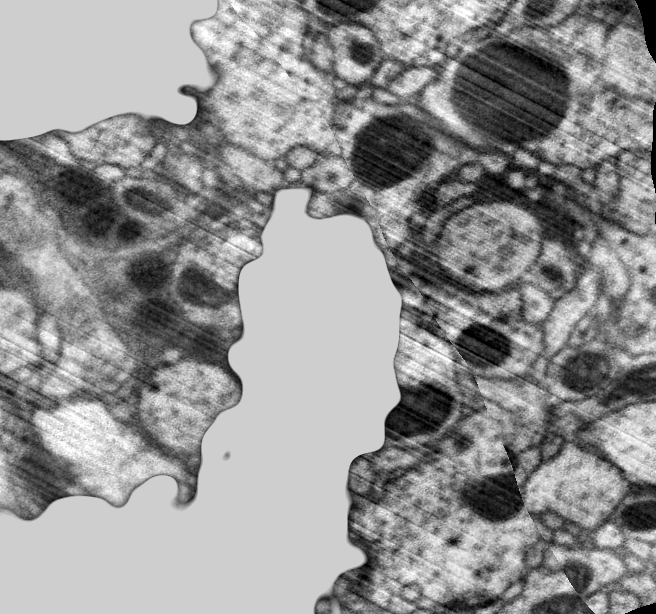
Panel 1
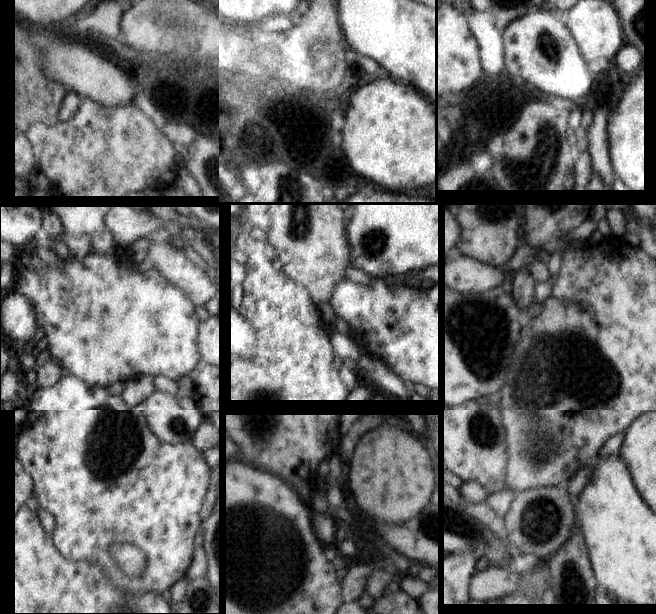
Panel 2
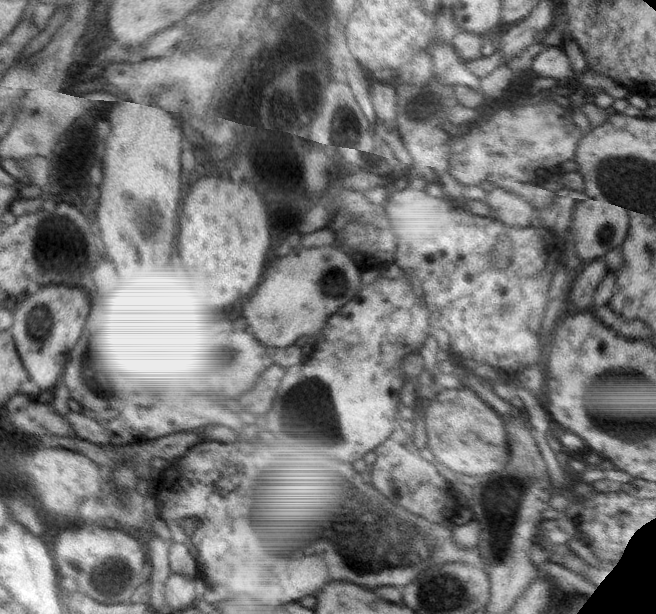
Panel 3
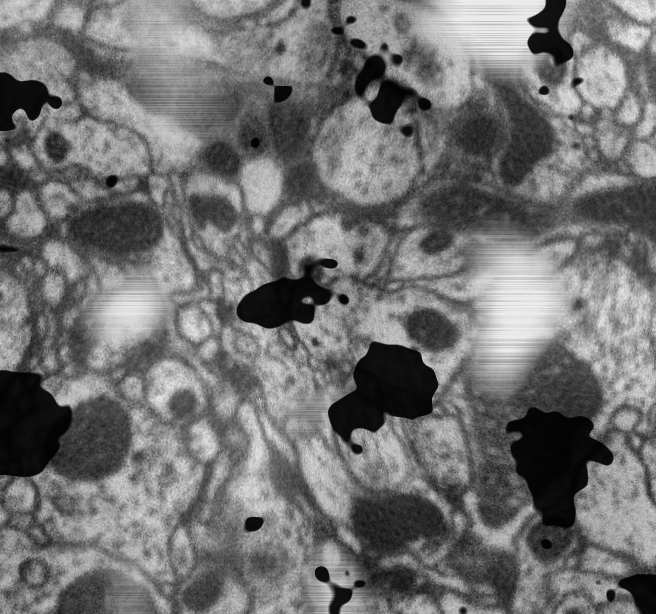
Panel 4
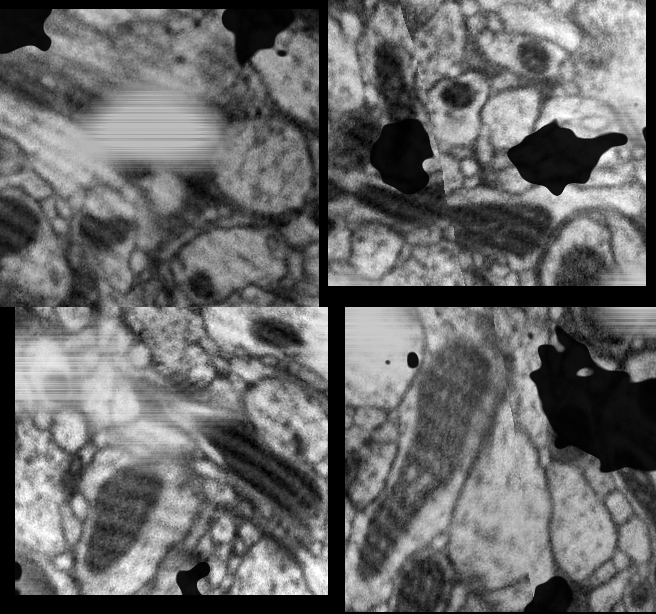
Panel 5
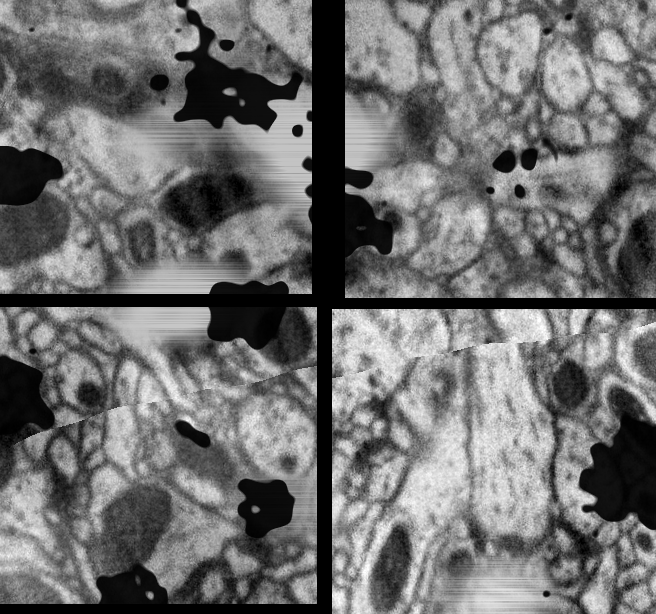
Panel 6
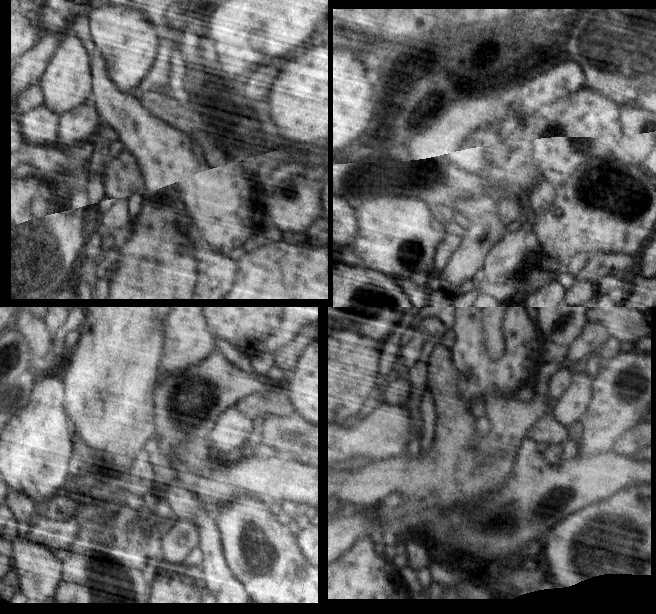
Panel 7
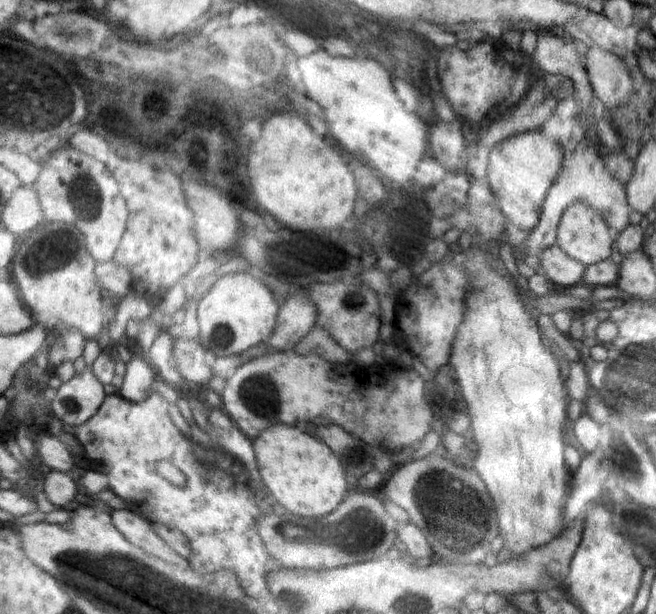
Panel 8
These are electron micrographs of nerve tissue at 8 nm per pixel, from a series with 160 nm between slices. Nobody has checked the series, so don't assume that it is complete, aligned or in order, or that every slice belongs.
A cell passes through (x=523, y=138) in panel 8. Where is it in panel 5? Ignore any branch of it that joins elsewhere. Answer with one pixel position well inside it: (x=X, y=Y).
(x=449, y=107)

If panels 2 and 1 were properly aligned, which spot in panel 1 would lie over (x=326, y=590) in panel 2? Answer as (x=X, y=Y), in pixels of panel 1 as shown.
(x=564, y=144)

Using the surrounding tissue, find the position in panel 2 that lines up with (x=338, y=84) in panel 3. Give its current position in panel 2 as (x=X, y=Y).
(x=205, y=156)

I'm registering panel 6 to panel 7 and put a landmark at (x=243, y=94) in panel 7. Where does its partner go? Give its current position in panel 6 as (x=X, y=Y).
(x=387, y=115)

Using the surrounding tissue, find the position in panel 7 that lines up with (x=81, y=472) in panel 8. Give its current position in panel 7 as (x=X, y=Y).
(x=557, y=390)

